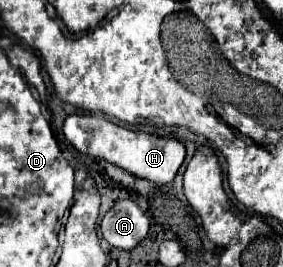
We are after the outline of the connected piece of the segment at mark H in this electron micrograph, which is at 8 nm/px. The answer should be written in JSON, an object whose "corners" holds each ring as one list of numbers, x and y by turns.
{"corners":[[71,114,63,124,63,134,69,144,73,144,81,154,103,158,123,170,127,170,131,176,137,176,141,180,153,182,157,186,171,184,179,166,185,160,185,146,177,142,175,138,157,138,145,132,133,132,127,128,121,128,105,118,97,116,79,116]]}

